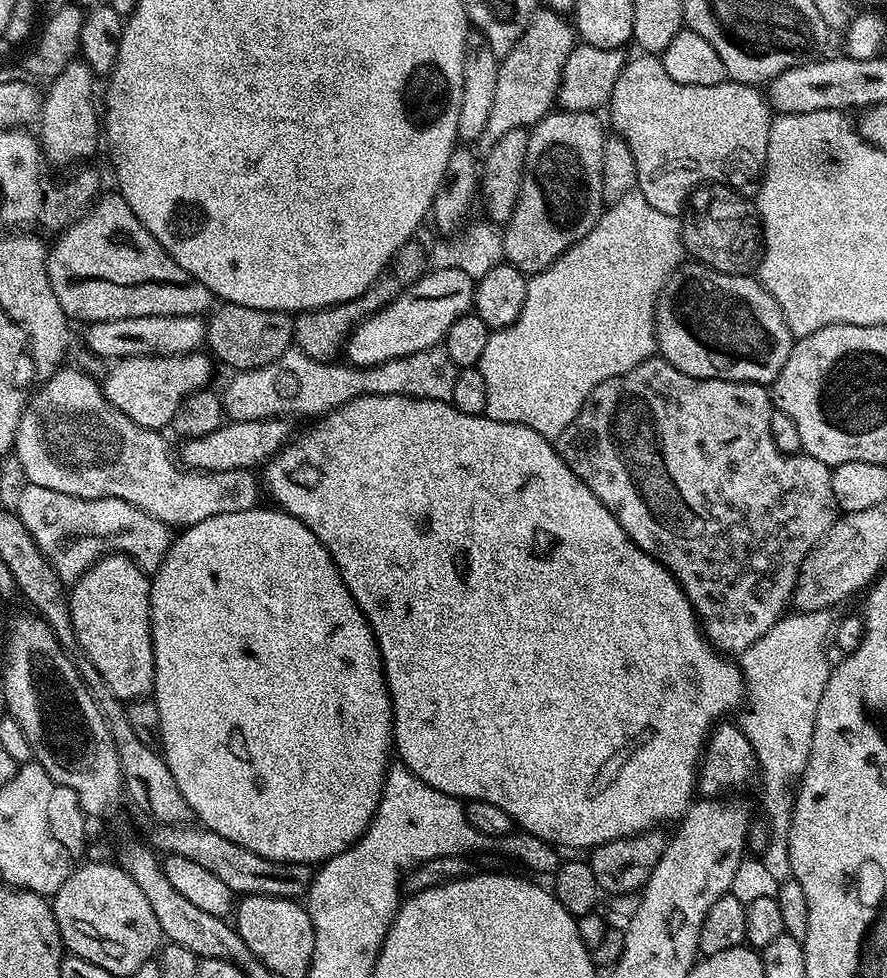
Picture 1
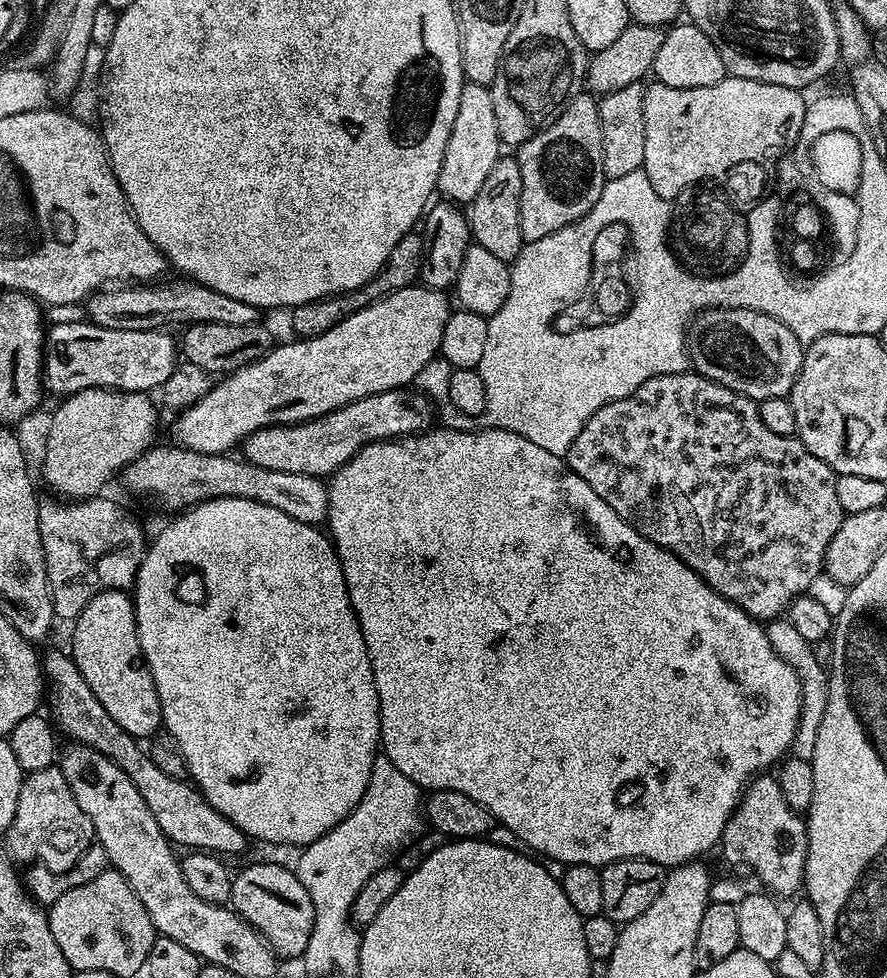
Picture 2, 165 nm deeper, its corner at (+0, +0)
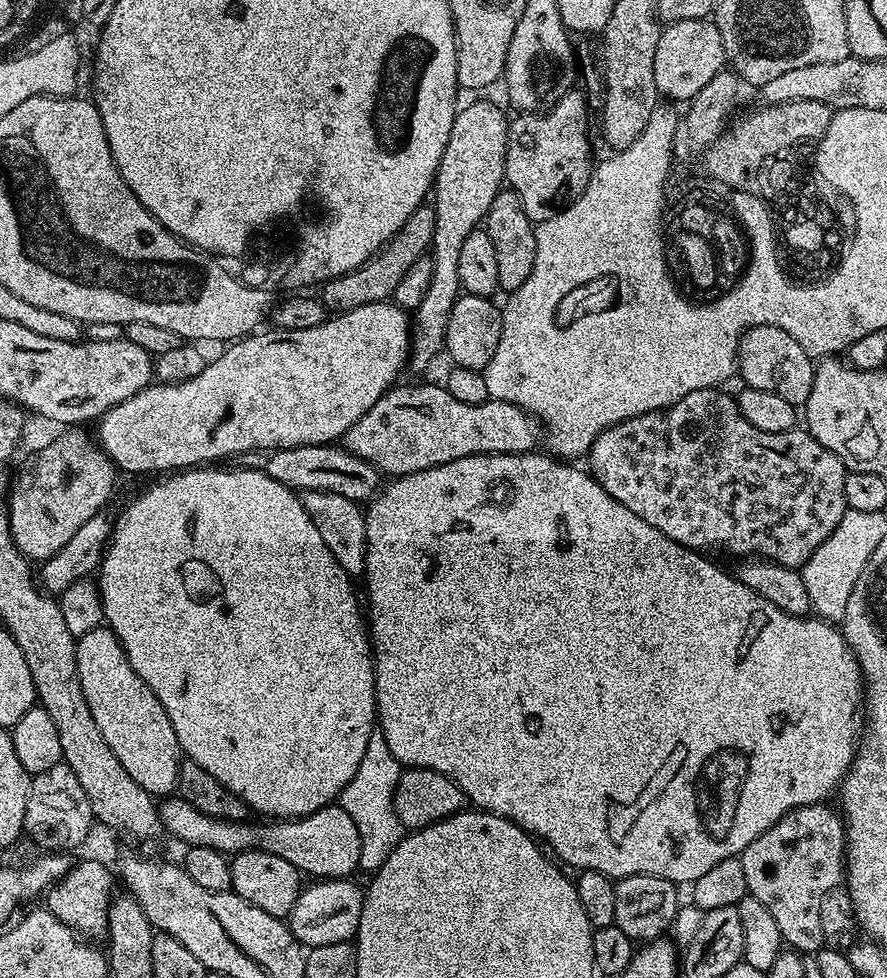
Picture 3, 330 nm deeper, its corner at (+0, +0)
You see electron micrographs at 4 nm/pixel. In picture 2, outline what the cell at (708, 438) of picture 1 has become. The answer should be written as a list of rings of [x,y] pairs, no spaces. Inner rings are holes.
[[[685,370],[678,374],[662,374],[642,382],[634,394],[621,400],[610,402],[582,426],[582,434],[574,438],[570,450],[566,453],[568,468],[582,478],[608,505],[620,515],[630,526],[639,530],[650,542],[662,546],[668,552],[673,552],[679,560],[686,562],[690,570],[707,582],[719,596],[724,596],[734,602],[746,614],[761,622],[771,622],[783,617],[792,602],[805,595],[811,589],[814,578],[824,572],[824,555],[830,546],[834,534],[838,534],[838,526],[842,526],[845,512],[838,502],[836,489],[837,473],[822,458],[810,454],[804,443],[796,436],[774,434],[769,430],[760,417],[760,405],[748,396],[738,394],[726,386],[713,380],[707,380],[695,370]]]

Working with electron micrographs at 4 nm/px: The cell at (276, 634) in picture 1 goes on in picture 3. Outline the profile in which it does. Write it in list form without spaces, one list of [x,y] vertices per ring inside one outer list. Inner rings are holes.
[[[197,466],[165,475],[163,478],[157,479],[160,481],[153,488],[146,489],[121,516],[118,516],[112,529],[112,539],[109,540],[108,546],[104,550],[104,561],[100,563],[98,569],[98,587],[103,619],[106,621],[107,627],[111,628],[112,633],[122,642],[122,646],[130,658],[130,666],[134,666],[138,678],[142,678],[142,682],[146,682],[150,686],[150,690],[154,690],[158,702],[162,702],[162,706],[174,726],[174,734],[180,743],[181,753],[187,759],[198,762],[198,766],[202,766],[202,770],[206,770],[206,774],[214,774],[214,778],[218,778],[218,782],[222,782],[222,786],[226,786],[226,790],[235,794],[251,811],[253,808],[254,811],[261,812],[264,818],[308,816],[331,805],[350,782],[350,778],[354,778],[354,774],[358,774],[358,765],[362,762],[362,754],[366,754],[366,742],[370,742],[370,734],[378,724],[376,718],[376,665],[372,655],[370,636],[366,631],[366,620],[362,615],[362,604],[361,601],[360,604],[356,601],[356,592],[352,589],[353,577],[349,576],[346,570],[342,570],[338,558],[334,558],[334,554],[330,554],[330,546],[326,546],[326,542],[322,542],[322,534],[318,534],[318,526],[314,526],[314,522],[310,522],[310,514],[306,514],[303,499],[293,489],[282,486],[282,482],[274,482],[274,478],[270,478],[258,470],[235,466],[220,467],[224,466]]]

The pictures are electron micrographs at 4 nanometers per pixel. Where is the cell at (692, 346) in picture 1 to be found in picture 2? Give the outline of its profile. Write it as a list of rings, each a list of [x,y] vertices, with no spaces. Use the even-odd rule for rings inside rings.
[[[714,308],[693,319],[686,347],[691,367],[700,375],[757,402],[787,397],[804,361],[800,340],[778,318],[745,308]]]

